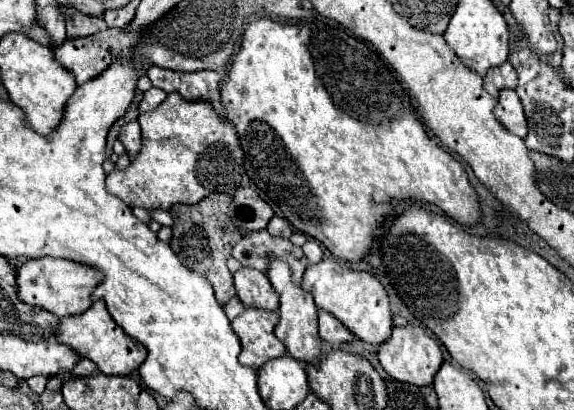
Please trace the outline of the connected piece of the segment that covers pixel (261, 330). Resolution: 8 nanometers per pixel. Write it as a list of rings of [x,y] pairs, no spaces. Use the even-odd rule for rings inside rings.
[[[246,308],[238,318],[232,320],[232,328],[242,342],[240,362],[244,366],[258,368],[264,362],[286,354],[286,346],[274,334],[276,324],[276,312],[254,308]]]

